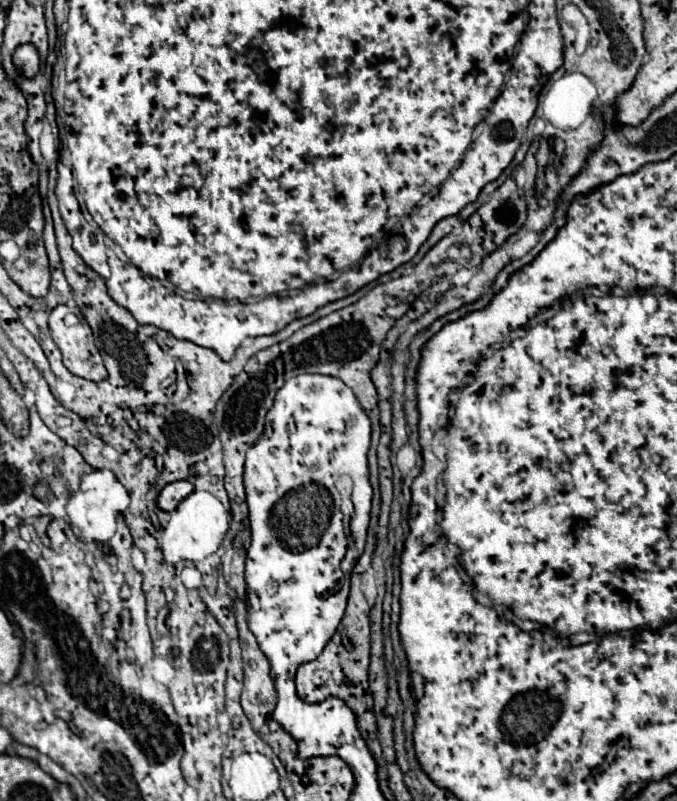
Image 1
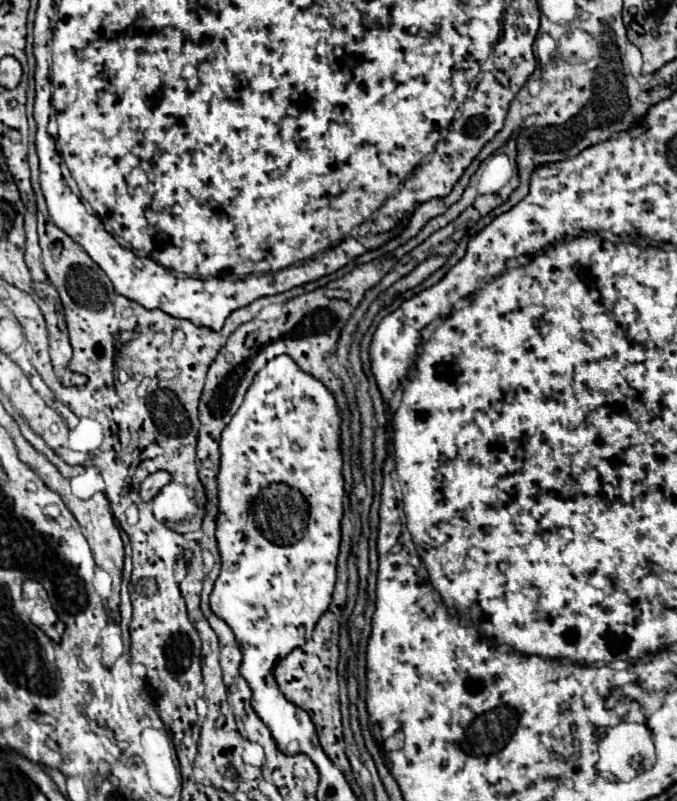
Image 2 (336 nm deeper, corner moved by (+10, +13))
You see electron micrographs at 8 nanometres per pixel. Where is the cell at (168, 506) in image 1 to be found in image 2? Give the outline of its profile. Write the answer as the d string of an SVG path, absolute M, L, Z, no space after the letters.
M156 471L156 473L148 475L140 485L142 501L150 501L166 483L170 483L170 473L166 473L166 471Z

